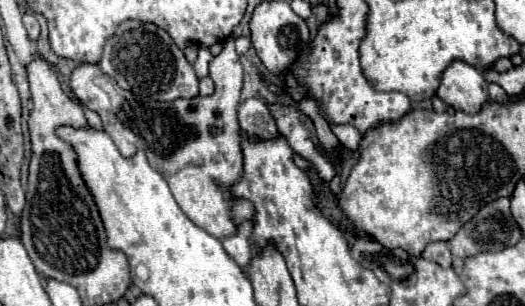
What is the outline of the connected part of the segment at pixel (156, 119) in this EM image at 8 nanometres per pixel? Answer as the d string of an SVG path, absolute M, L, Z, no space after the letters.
M232 37L226 41L222 53L210 63L209 77L216 83L216 93L210 97L176 99L170 103L152 101L150 105L130 91L120 89L98 65L82 63L70 75L70 89L84 107L100 115L104 131L112 137L122 157L132 157L142 149L148 155L150 165L166 177L170 191L186 217L210 235L224 239L236 231L230 221L232 199L228 187L242 175L240 125L236 117L242 89L242 65L234 51Z

